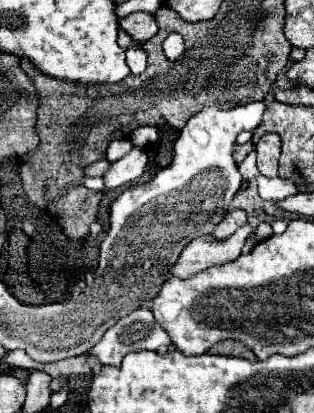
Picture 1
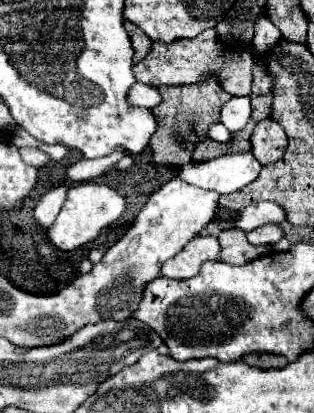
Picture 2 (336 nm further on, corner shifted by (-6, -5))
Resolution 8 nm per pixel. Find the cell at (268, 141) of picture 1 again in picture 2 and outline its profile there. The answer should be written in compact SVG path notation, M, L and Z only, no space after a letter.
M262 119L252 131L252 155L260 165L270 165L282 159L286 151L286 133L274 119Z

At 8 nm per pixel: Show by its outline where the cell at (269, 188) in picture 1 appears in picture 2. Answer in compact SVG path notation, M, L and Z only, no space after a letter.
M228 153L202 163L188 163L178 169L178 177L216 193L234 193L252 183L262 165L252 153Z

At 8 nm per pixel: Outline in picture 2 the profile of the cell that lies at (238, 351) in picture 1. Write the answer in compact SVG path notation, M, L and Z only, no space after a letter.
M250 353L242 357L242 361L260 369L280 369L288 363L288 359L284 359L282 355L272 355L272 353Z

